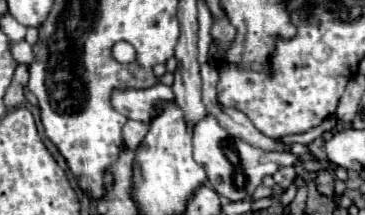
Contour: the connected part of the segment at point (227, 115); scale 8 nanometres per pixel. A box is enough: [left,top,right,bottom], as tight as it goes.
[201,63,287,151]

